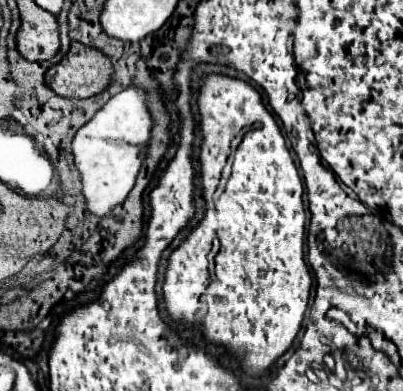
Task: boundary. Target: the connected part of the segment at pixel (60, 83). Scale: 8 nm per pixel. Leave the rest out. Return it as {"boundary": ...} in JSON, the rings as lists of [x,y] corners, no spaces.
{"boundary":[[[72,42],[70,52],[64,56],[64,60],[52,70],[48,70],[46,82],[56,94],[64,98],[90,98],[104,92],[110,86],[112,76],[114,76],[114,66],[108,60],[108,56],[104,56],[100,50],[92,46],[84,46],[82,42]]]}

